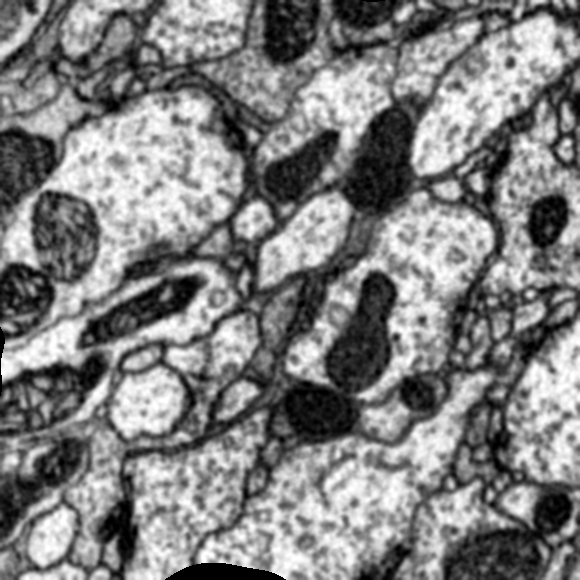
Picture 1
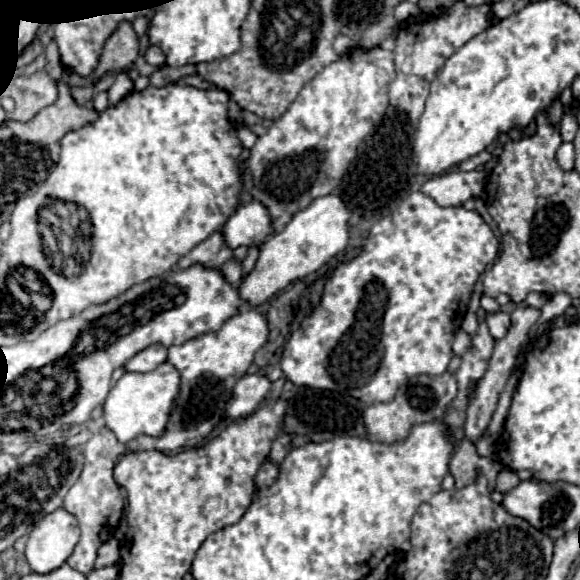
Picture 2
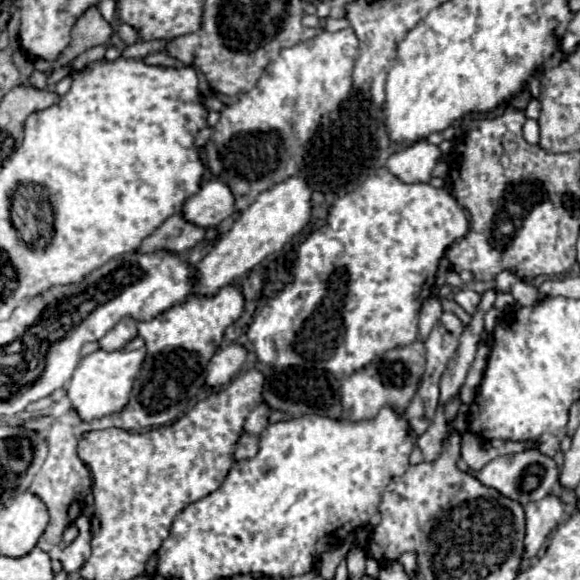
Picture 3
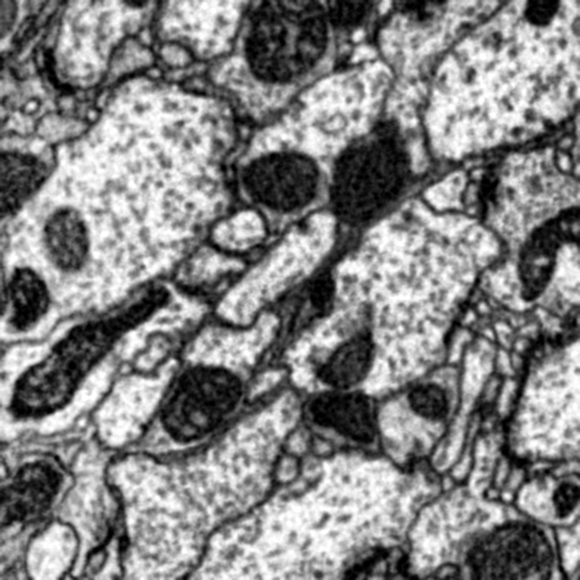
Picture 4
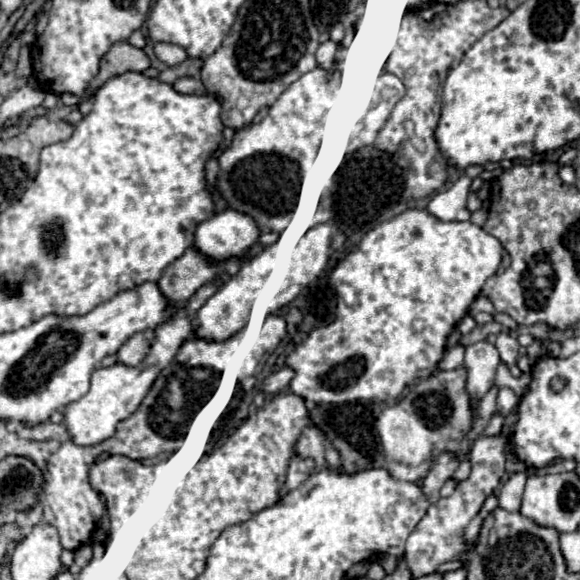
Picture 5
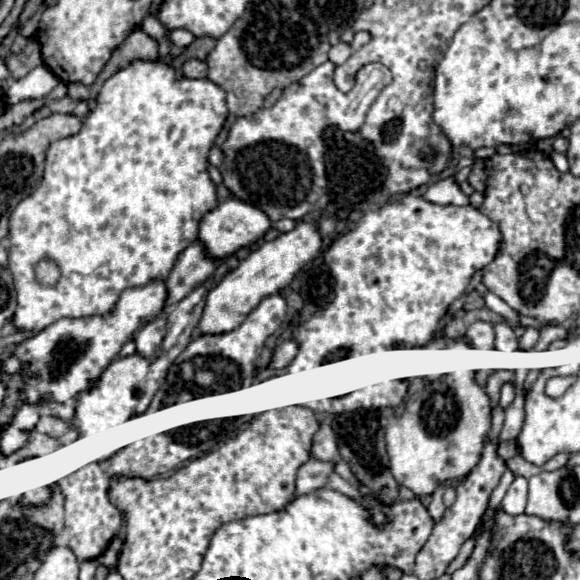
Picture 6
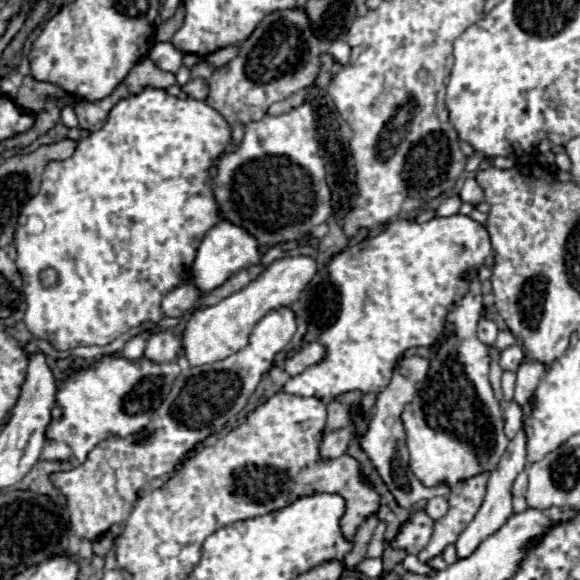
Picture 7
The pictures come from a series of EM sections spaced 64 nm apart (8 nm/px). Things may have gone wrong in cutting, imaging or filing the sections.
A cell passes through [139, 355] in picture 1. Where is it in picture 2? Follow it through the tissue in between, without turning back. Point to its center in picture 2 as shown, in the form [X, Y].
[148, 359]

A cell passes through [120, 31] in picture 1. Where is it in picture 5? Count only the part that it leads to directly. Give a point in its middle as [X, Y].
[123, 58]

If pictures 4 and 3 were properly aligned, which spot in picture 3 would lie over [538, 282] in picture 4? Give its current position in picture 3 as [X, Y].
[505, 255]

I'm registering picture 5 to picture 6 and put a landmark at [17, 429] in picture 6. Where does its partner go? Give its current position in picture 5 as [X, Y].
[0, 434]

